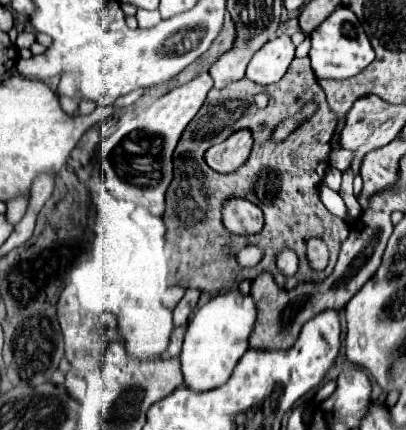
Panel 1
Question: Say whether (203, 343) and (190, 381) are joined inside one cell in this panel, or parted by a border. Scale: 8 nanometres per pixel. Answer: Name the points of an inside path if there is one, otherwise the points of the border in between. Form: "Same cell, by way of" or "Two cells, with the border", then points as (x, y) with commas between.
Same cell, by way of (198, 362)

